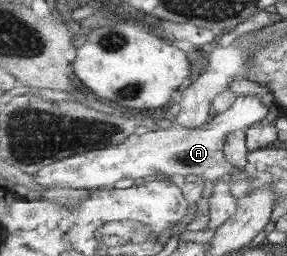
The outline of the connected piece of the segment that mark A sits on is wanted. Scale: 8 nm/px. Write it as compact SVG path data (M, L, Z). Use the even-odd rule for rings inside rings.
M240 96L233 102L233 105L226 109L223 113L213 114L211 121L200 128L186 128L185 126L172 124L167 129L156 129L155 131L149 131L141 135L132 134L130 138L126 139L126 142L109 146L106 150L89 150L84 154L77 154L76 156L70 156L70 158L64 158L64 160L58 160L54 164L44 165L35 177L36 182L39 185L62 187L62 188L75 188L75 189L114 189L114 184L120 182L120 180L154 180L157 178L157 174L165 174L165 176L175 176L177 174L182 177L192 174L194 176L200 176L212 182L217 182L219 178L229 177L232 173L239 173L244 168L237 168L234 166L225 155L224 147L227 138L233 132L238 130L248 130L252 124L264 120L264 116L268 114L268 104L262 103L262 97L252 96Z

